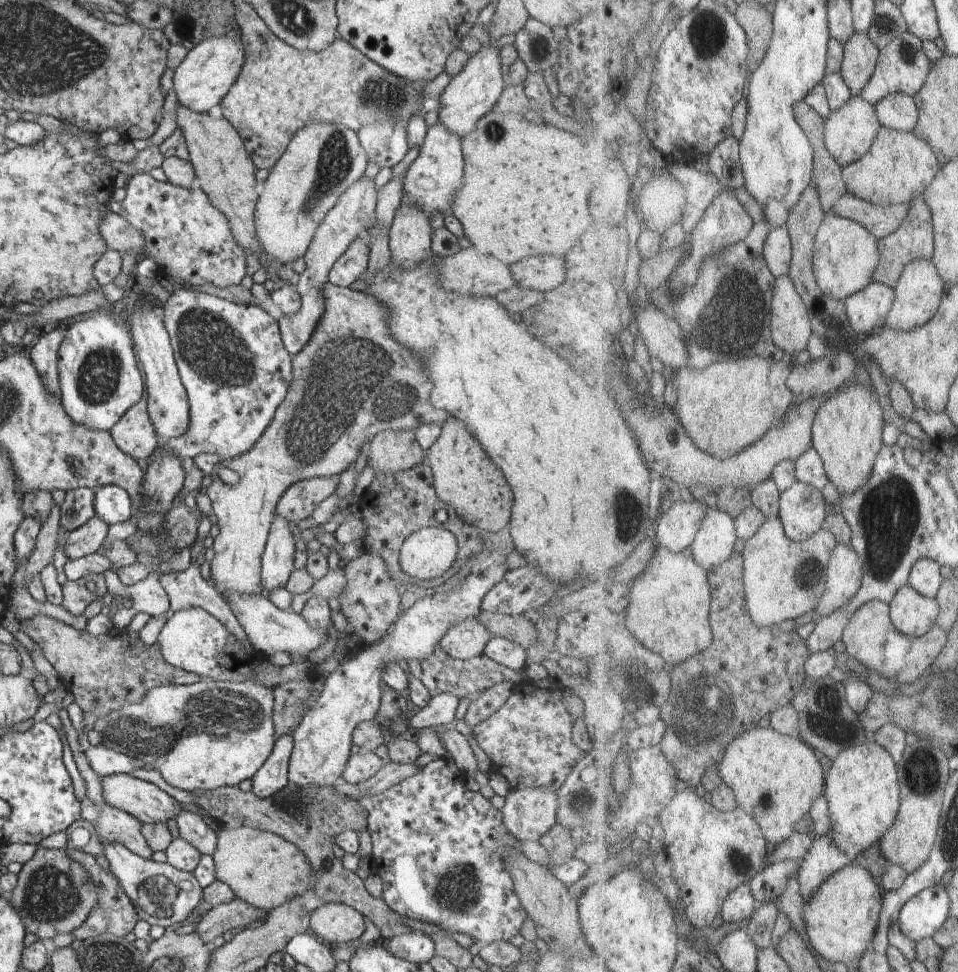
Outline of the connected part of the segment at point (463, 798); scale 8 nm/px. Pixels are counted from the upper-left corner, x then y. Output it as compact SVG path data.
M447 755L445 758L430 762L425 767L422 767L419 772L395 784L382 794L362 796L359 804L368 810L367 830L371 834L373 844L371 870L373 874L378 874L382 879L383 892L381 897L383 901L399 918L403 919L406 917L419 922L434 924L448 935L452 935L456 932L468 934L474 941L479 942L480 945L498 942L499 940L510 941L513 936L520 932L524 920L528 917L528 914L524 908L522 908L522 905L520 905L518 895L514 892L514 880L510 872L506 870L508 862L505 860L507 856L513 853L513 850L517 849L517 846L521 848L522 842L517 841L515 845L516 839L512 835L509 836L509 831L503 823L503 816L500 814L500 809L496 810L496 807L490 808L492 803L489 801L488 804L486 804L486 798L484 798L482 793L468 790L468 788L464 786L465 780L465 774Z

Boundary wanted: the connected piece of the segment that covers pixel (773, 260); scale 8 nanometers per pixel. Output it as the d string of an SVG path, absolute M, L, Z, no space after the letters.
M787 225L772 231L766 245L766 256L770 268L778 278L791 274L795 250L793 236Z

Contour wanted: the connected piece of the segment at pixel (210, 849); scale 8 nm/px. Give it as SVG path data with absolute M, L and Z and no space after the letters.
M180 810L175 818L180 838L192 844L202 855L213 855L217 847L215 833L200 815L187 810Z

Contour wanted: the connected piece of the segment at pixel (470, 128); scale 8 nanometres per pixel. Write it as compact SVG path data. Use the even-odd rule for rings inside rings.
M491 39L488 45L484 45L478 52L471 55L466 63L466 66L454 77L451 78L449 84L442 89L439 96L439 109L438 109L438 124L441 124L452 134L456 134L458 138L466 138L468 134L474 132L478 120L483 116L486 116L493 110L495 104L506 87L506 84L502 80L502 70L500 62L500 49L495 49L496 40Z

